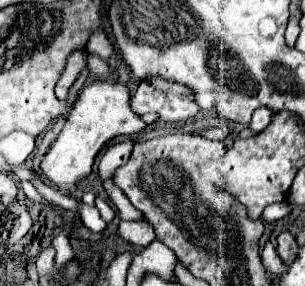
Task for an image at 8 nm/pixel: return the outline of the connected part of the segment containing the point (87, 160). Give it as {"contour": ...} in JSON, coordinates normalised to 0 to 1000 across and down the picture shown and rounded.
{"contour":[[[370,280],[305,287],[266,315],[246,371],[226,385],[200,469],[167,503],[161,531],[148,538],[134,566],[134,608],[200,671],[239,685],[259,629],[298,608],[311,545],[357,490],[370,490],[377,476],[403,476],[403,469],[410,476],[449,469],[469,448],[475,448],[475,427],[449,413],[449,399],[436,399],[423,371],[416,301],[370,287]]]}

